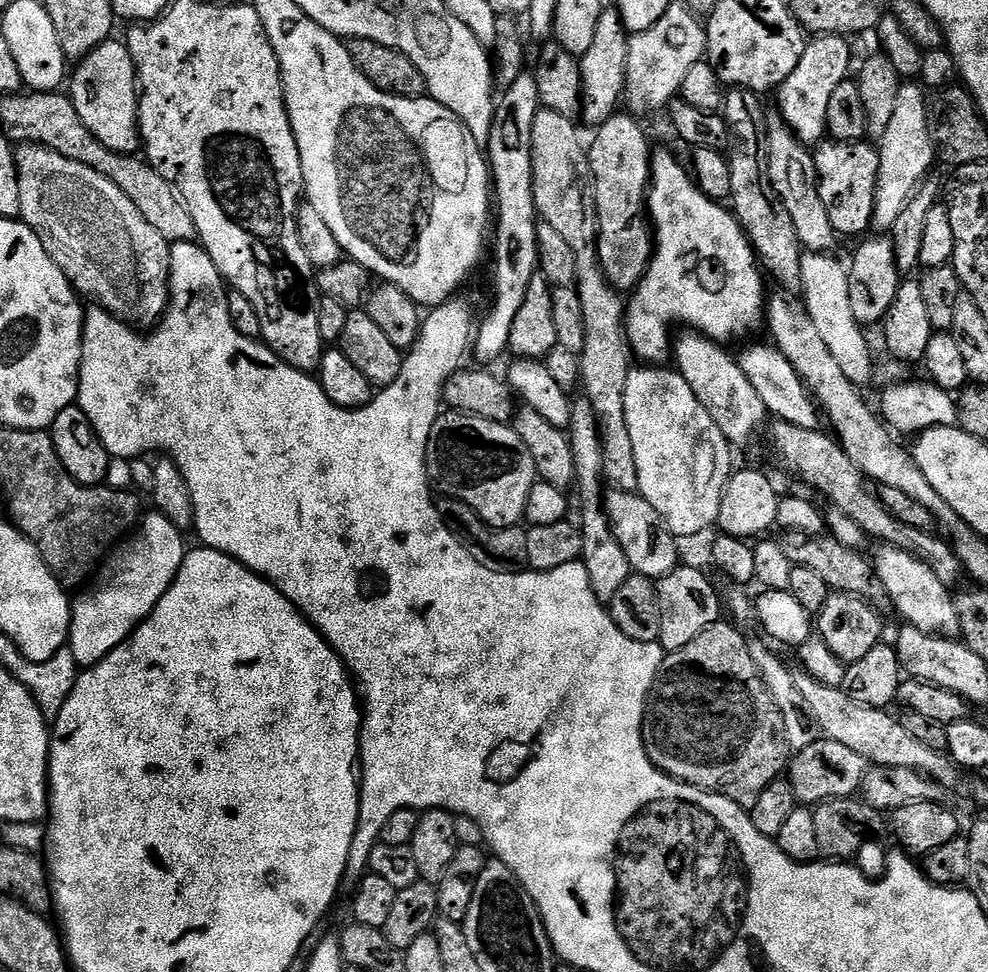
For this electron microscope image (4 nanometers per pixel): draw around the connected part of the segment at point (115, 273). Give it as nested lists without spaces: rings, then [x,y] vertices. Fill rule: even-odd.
[[[22,144],[15,149],[15,153],[18,198],[20,199],[19,219],[28,224],[30,230],[34,230],[34,234],[38,234],[46,254],[50,254],[50,258],[60,267],[62,274],[66,274],[66,278],[71,282],[77,293],[84,298],[89,296],[93,305],[103,308],[111,316],[116,316],[119,320],[123,320],[125,324],[131,324],[137,329],[148,330],[159,324],[164,313],[168,310],[170,299],[168,295],[168,275],[172,265],[172,244],[169,240],[162,238],[162,234],[158,234],[158,230],[154,230],[154,226],[150,226],[150,222],[146,222],[146,218],[142,218],[142,214],[138,214],[138,206],[134,206],[134,202],[130,202],[130,198],[126,198],[126,194],[122,194],[122,190],[118,190],[118,186],[113,180],[98,174],[98,170],[90,170],[90,166],[86,166],[82,162],[67,160],[62,154],[45,148],[42,144]]]

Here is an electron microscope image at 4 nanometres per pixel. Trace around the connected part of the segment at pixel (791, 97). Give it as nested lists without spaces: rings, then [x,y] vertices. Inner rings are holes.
[[[818,36],[804,45],[804,53],[794,66],[794,74],[782,82],[775,93],[780,116],[788,123],[788,128],[798,138],[798,142],[816,146],[828,136],[826,113],[830,107],[830,97],[834,90],[849,79],[848,67],[852,64],[852,48],[843,36]]]

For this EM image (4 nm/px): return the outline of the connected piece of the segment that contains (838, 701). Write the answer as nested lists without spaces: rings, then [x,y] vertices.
[[[803,670],[794,675],[794,686],[802,693],[806,706],[810,706],[810,714],[814,714],[814,722],[827,739],[842,742],[849,750],[862,754],[872,766],[906,766],[906,770],[918,770],[939,784],[951,786],[956,780],[958,768],[944,752],[935,752],[911,737],[903,726],[902,719],[891,716],[891,711],[883,708],[862,706],[862,702],[854,702],[844,693],[843,687],[823,685],[814,676]]]

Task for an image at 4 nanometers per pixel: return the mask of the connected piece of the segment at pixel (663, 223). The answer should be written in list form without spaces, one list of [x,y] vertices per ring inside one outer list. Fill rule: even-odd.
[[[672,152],[652,153],[652,178],[648,189],[646,212],[654,229],[654,251],[646,274],[640,285],[631,293],[626,304],[624,331],[628,334],[628,345],[637,361],[648,366],[660,366],[673,355],[674,344],[670,337],[675,324],[684,324],[685,329],[700,332],[717,342],[736,340],[766,320],[766,295],[764,296],[765,273],[748,236],[737,222],[735,215],[723,203],[702,194],[699,185],[690,175],[689,169],[676,161]]]

